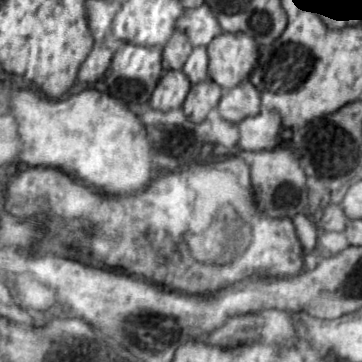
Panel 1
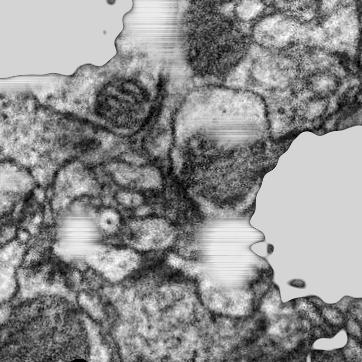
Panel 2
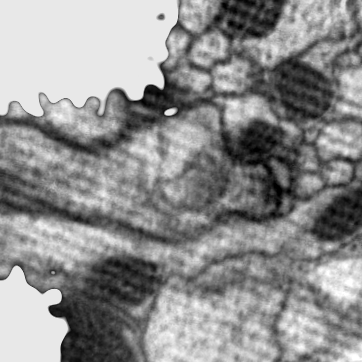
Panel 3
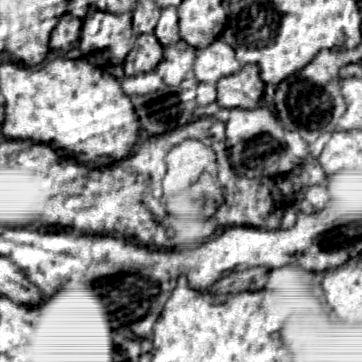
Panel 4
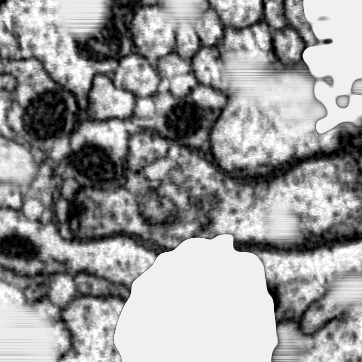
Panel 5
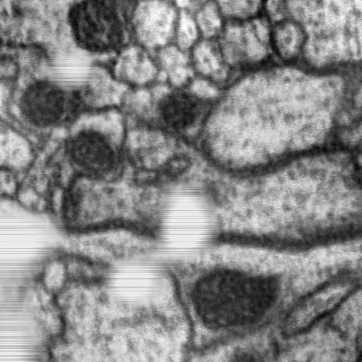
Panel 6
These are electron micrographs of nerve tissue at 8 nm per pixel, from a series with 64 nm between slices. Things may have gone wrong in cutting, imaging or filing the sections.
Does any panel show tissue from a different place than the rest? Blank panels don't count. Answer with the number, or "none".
2

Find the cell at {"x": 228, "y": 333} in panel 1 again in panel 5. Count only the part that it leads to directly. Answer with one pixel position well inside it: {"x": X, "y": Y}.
{"x": 87, "y": 284}

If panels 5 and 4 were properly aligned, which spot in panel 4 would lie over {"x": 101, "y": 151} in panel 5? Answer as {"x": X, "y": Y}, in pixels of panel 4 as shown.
{"x": 253, "y": 139}

